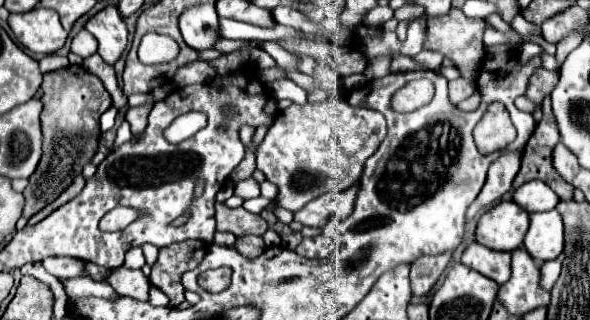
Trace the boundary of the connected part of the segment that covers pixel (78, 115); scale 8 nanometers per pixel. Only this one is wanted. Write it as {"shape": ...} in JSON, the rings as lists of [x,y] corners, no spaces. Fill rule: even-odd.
{"shape":[[[67,66],[55,72],[43,74],[41,84],[43,112],[41,112],[41,132],[43,132],[43,156],[37,170],[31,174],[27,188],[23,190],[25,208],[23,216],[29,218],[53,202],[69,184],[81,174],[83,166],[95,156],[101,128],[99,116],[111,106],[111,96],[103,82],[87,72],[83,66]]]}

